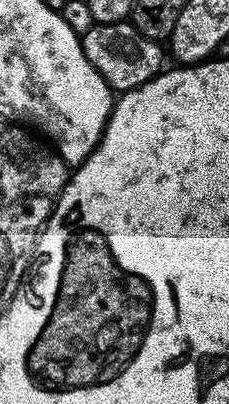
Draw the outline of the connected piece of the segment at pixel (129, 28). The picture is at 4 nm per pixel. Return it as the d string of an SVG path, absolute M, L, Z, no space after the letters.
M132 22L94 23L91 30L80 36L81 48L87 61L109 82L114 92L124 93L151 81L163 70L161 64L162 44L155 39L143 37Z

